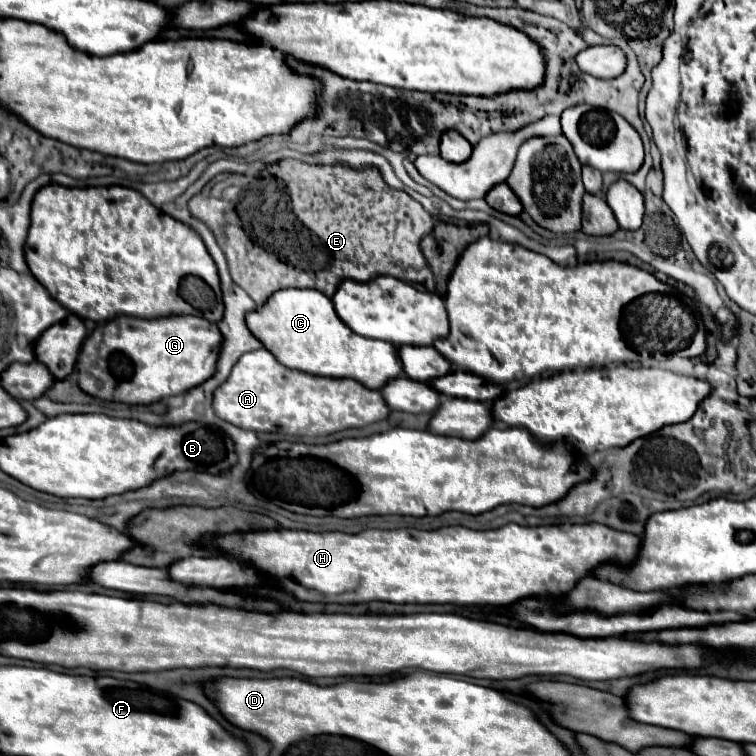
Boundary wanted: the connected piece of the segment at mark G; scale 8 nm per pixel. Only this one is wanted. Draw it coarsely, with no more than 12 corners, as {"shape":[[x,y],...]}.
{"shape":[[115,317],[77,357],[91,397],[149,405],[207,381],[203,317]]}

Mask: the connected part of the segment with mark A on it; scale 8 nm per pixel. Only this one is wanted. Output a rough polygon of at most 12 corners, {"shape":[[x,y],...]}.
{"shape":[[243,355],[213,393],[249,431],[329,435],[387,417],[355,379]]}

